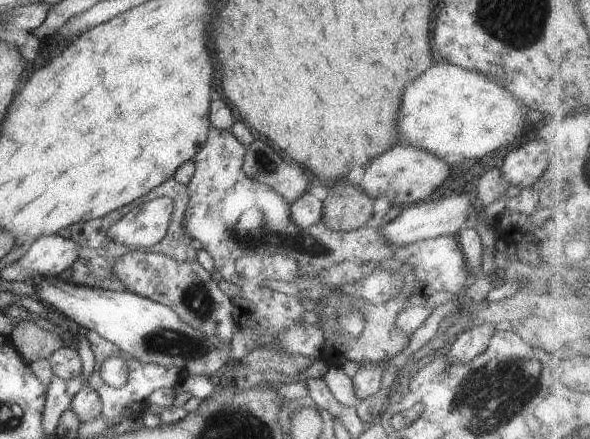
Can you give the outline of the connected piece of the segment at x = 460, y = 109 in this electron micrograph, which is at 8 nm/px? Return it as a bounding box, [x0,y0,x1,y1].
[397,60,532,166]

